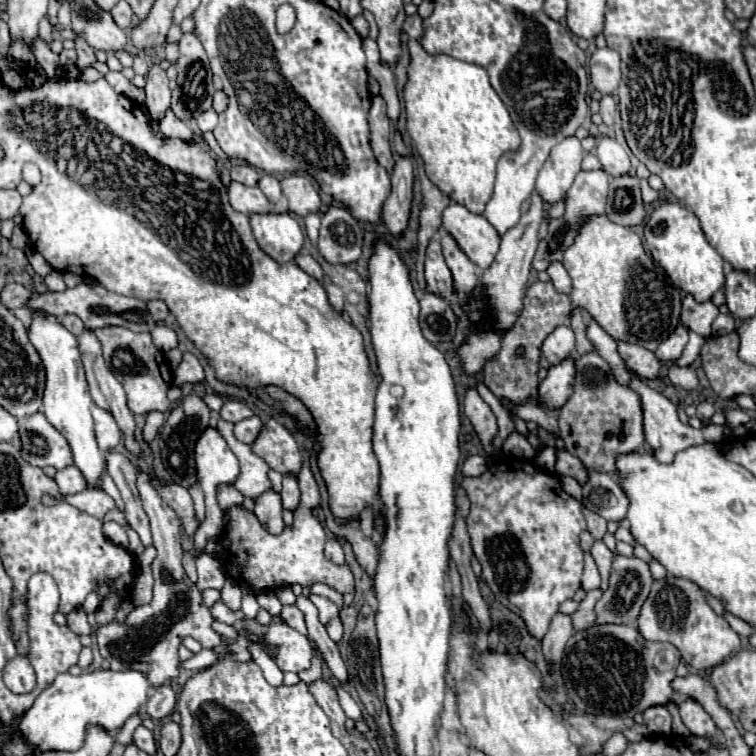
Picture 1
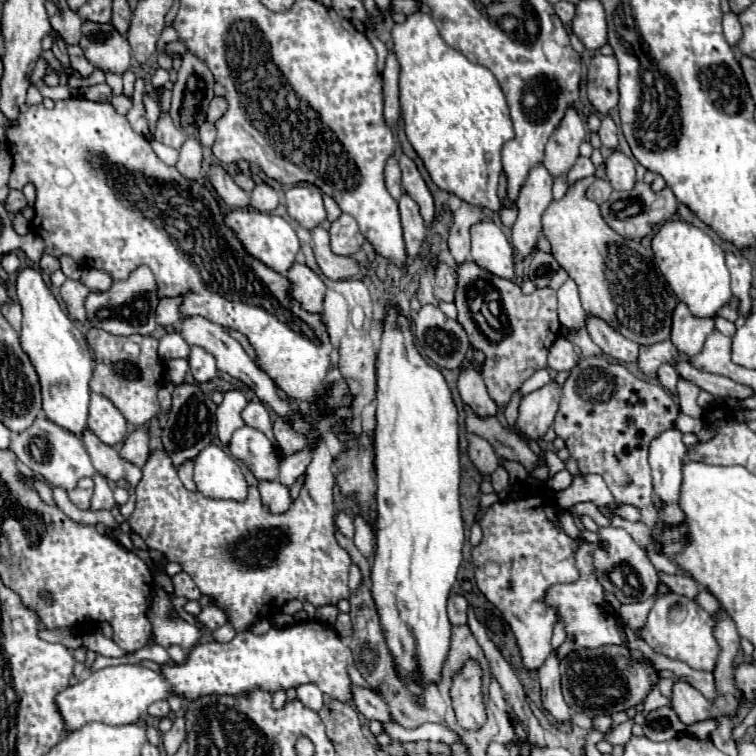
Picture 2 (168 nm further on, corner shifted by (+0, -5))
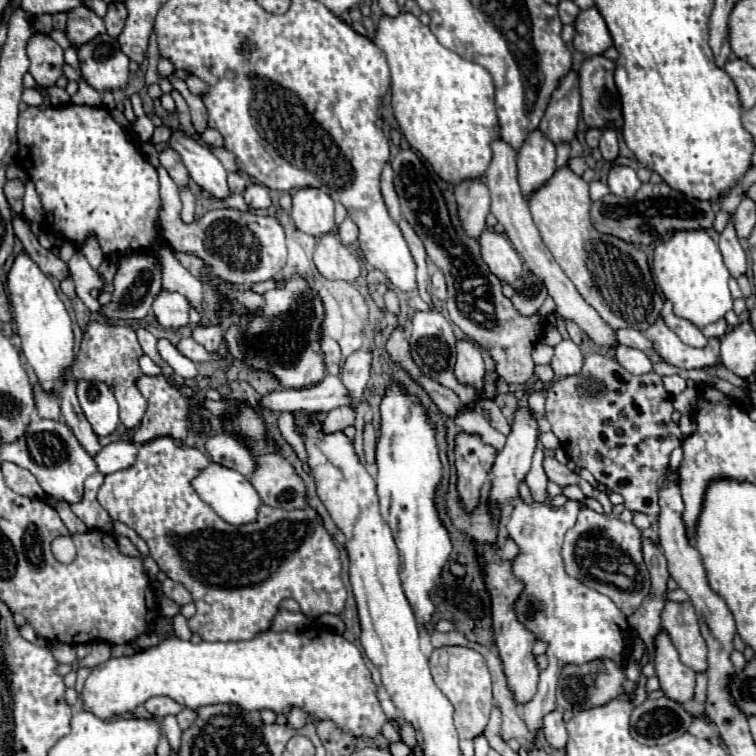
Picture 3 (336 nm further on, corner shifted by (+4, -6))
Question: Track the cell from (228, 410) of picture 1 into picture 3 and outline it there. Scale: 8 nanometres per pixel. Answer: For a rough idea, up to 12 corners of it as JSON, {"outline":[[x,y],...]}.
{"outline":[[338,376],[268,392],[264,410],[334,410],[350,402]]}

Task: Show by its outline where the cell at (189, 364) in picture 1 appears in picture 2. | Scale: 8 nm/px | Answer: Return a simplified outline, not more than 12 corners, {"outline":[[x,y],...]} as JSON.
{"outline":[[192,347],[188,363],[198,383],[218,373],[214,355]]}

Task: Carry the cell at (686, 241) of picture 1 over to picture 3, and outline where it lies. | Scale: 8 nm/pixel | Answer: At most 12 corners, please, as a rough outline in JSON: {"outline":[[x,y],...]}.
{"outline":[[706,230],[654,248],[674,314],[700,330],[732,310],[730,272]]}

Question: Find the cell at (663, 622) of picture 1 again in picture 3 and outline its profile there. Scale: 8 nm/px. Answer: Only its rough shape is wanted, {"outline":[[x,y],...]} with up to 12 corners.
{"outline":[[666,602],[662,630],[680,660],[704,672],[706,642],[690,602]]}

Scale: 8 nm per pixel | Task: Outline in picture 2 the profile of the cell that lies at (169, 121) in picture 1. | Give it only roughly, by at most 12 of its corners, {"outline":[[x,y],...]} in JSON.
{"outline":[[186,139],[176,169],[186,179],[200,179],[202,147]]}

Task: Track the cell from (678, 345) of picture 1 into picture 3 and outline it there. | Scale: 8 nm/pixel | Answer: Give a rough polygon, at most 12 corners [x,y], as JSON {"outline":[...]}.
{"outline":[[618,346],[616,360],[630,374],[654,370],[644,352]]}

